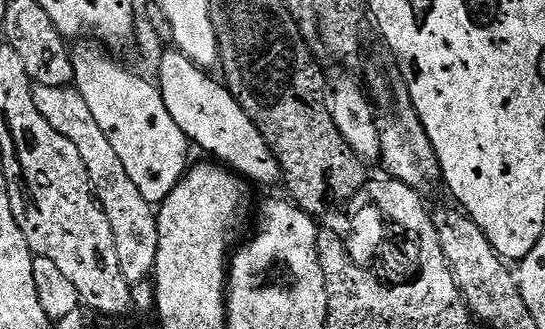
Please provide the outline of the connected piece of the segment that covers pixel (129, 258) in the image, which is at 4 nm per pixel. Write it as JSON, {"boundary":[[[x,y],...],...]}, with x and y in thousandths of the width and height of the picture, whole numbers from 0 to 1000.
{"boundary":[[[62,258],[61,301],[64,328],[79,340],[79,365],[86,365],[86,377],[94,377],[101,401],[123,413],[123,426],[130,426],[130,438],[145,450],[145,474],[152,474],[163,550],[174,568],[178,611],[193,635],[196,669],[204,669],[211,717],[211,766],[218,766],[218,802],[226,839],[240,863],[268,854],[283,830],[292,754],[288,653],[283,629],[262,602],[246,550],[233,535],[233,517],[218,486],[217,465],[167,353],[154,292],[139,267]]]}

